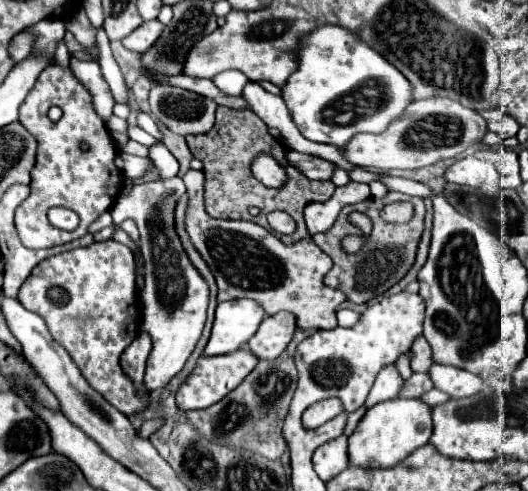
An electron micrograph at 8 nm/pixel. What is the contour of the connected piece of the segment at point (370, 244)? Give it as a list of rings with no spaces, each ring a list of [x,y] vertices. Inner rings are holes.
[[[387,193],[385,197],[369,197],[361,203],[355,203],[355,205],[347,205],[341,209],[335,225],[325,231],[325,233],[317,233],[313,239],[317,243],[317,247],[327,253],[331,259],[333,259],[333,267],[331,271],[327,273],[325,277],[325,285],[331,285],[335,289],[341,289],[343,293],[347,293],[347,299],[353,301],[353,303],[367,303],[371,301],[373,297],[385,293],[389,287],[393,287],[395,283],[399,283],[405,273],[411,269],[411,265],[415,263],[415,255],[417,255],[417,245],[419,245],[419,239],[423,235],[423,219],[425,219],[425,205],[423,205],[423,199],[421,197],[411,197],[411,195],[405,195],[405,193]],[[395,201],[411,201],[413,207],[415,207],[415,215],[409,223],[405,225],[395,225],[395,223],[385,223],[379,213],[385,205],[389,203],[395,203]],[[351,211],[361,211],[365,215],[371,217],[373,221],[373,231],[371,235],[365,239],[365,245],[357,251],[357,253],[345,253],[343,247],[341,247],[341,241],[343,237],[347,235],[363,235],[361,229],[353,227],[349,221],[347,221],[347,215]]]

